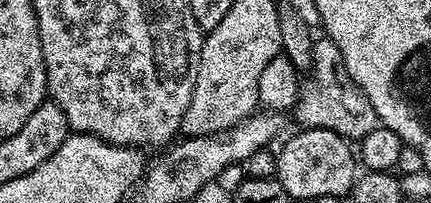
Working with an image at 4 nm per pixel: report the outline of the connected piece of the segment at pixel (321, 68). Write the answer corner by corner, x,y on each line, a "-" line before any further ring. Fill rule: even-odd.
320,36
313,41
312,69
307,77
301,81
300,95
296,98
294,115
296,114
301,127
309,130
329,130
343,138
359,140
365,138
369,132
374,132
374,128
380,125
380,121
374,112
374,104
370,104
370,100
366,100
363,92
353,86
352,79
348,77
343,65
342,52
338,52
338,44
334,44
334,40
330,40
327,36

